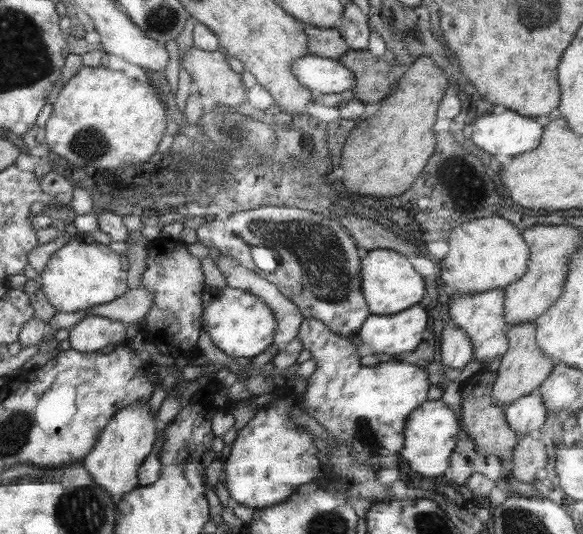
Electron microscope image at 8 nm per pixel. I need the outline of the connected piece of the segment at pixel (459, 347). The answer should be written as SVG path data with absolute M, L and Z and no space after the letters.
M448 323L442 331L440 353L443 365L459 369L474 359L474 349L471 347L470 339L461 329Z

